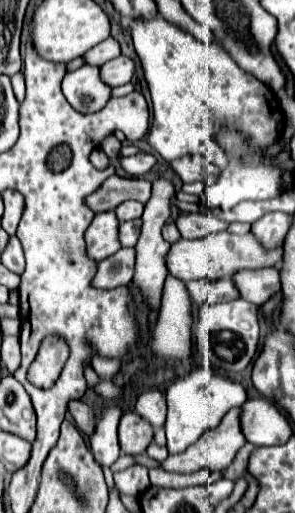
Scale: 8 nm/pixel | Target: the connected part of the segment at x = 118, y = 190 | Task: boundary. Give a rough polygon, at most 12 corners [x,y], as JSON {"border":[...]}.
{"border":[[109,176],[85,204],[115,210],[125,200],[147,204],[151,182]]}

